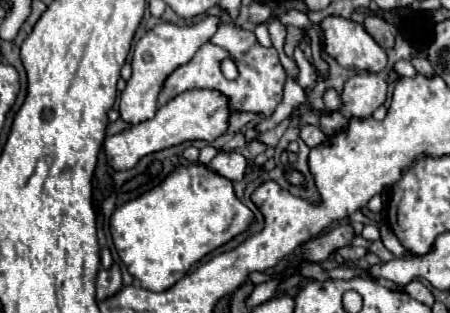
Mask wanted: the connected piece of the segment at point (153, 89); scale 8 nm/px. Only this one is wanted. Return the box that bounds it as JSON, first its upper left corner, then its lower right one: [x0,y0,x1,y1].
[121,16,221,124]

